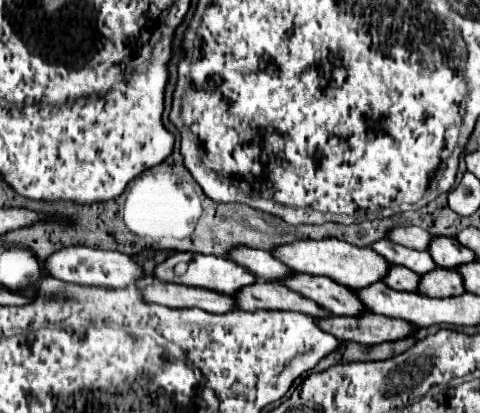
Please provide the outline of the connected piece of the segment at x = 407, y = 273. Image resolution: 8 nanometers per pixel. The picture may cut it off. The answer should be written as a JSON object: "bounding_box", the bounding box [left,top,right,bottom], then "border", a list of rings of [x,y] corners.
{"bounding_box":[384,265,418,291],"border":[[[390,265],[388,267],[388,277],[384,283],[396,291],[416,291],[418,285],[418,275],[410,269],[404,269],[402,265]]]}

